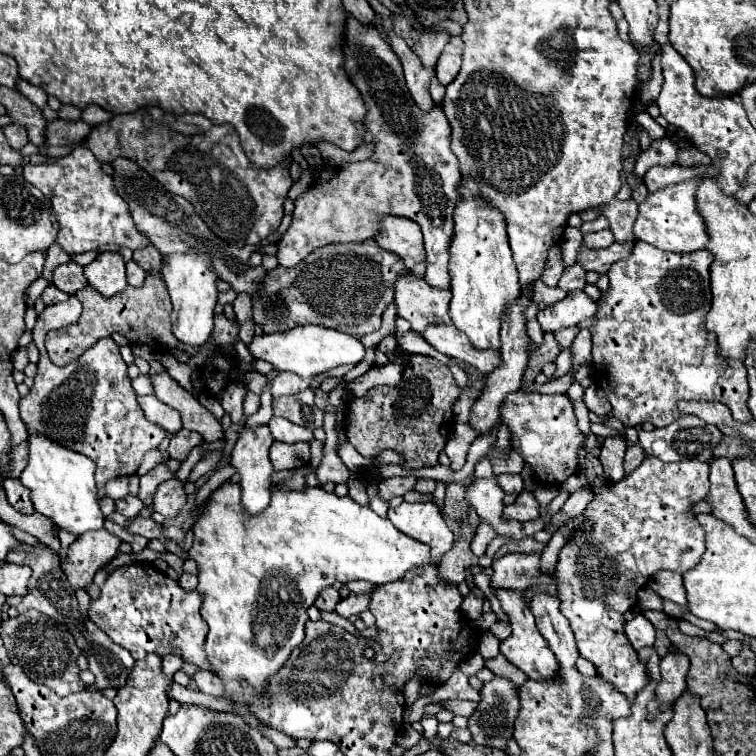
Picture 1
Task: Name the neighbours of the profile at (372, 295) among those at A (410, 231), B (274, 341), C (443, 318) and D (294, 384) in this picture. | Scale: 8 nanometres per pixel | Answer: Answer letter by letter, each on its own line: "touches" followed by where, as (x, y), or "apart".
A: touches (391, 252)
B: touches (312, 324)
C: touches (394, 285)
D: apart

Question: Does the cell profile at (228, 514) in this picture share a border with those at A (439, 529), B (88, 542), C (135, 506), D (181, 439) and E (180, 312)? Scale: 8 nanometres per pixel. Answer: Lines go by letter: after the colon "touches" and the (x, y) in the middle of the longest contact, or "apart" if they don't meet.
A: touches (411, 538)
B: apart
C: apart
D: apart
E: apart

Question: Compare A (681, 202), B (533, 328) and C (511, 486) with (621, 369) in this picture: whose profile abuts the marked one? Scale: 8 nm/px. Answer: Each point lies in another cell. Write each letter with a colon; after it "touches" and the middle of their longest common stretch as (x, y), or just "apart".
A: touches (666, 250)
B: apart
C: apart

